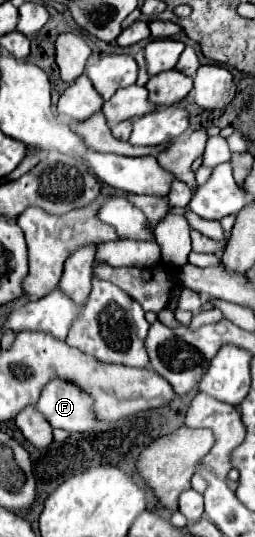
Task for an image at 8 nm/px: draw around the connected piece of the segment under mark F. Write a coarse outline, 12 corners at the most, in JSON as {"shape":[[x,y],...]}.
{"shape":[[49,382],[35,404],[53,428],[97,428],[89,396],[73,382]]}

